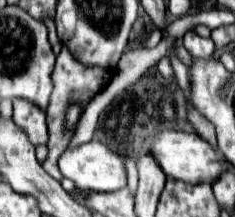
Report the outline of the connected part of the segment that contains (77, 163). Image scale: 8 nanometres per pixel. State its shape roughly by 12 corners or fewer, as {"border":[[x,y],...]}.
{"border":[[92,139],[60,157],[80,189],[126,187],[118,153]]}

